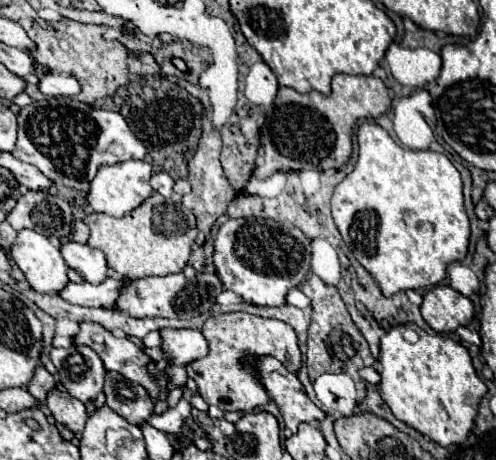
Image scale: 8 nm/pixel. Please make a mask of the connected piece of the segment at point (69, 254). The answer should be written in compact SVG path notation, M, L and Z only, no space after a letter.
M66 242L62 244L60 252L66 264L76 270L86 282L100 284L104 282L104 278L108 278L108 262L102 250L90 248L88 244Z

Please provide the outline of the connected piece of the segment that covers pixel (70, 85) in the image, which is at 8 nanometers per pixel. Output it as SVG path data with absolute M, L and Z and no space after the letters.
M48 72L40 80L38 88L46 96L76 96L80 92L80 84L72 74L64 76L64 74L52 74L52 72Z

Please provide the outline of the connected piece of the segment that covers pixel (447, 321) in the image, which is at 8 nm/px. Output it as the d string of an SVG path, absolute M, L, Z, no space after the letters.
M448 284L434 286L420 306L422 318L436 332L454 332L458 326L466 326L474 316L472 300L452 290Z

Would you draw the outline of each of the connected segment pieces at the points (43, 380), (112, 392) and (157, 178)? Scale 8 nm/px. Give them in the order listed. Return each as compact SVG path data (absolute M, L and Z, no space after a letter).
M38 366L34 378L30 380L30 384L28 384L26 388L28 388L28 392L30 392L34 398L38 398L38 400L46 400L48 392L56 390L58 386L56 386L56 380L52 378L52 374L50 374L44 366Z
M106 372L104 394L106 404L134 426L142 426L154 412L154 402L148 392L118 372Z
M160 172L160 174L154 174L152 176L152 180L150 180L150 184L152 184L152 188L158 192L158 194L162 194L164 198L170 198L172 194L174 194L174 180L168 176L168 174L164 174L164 172Z

